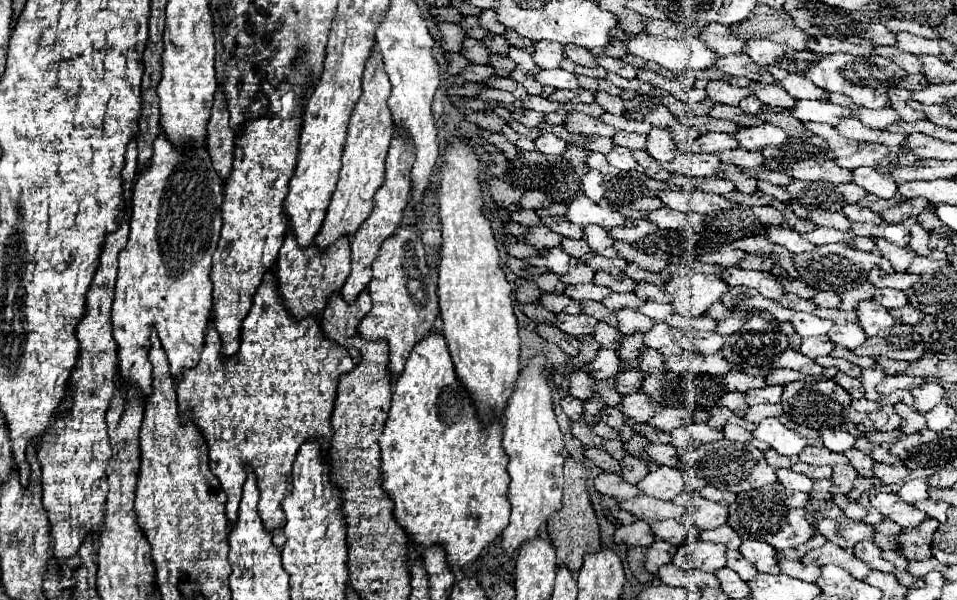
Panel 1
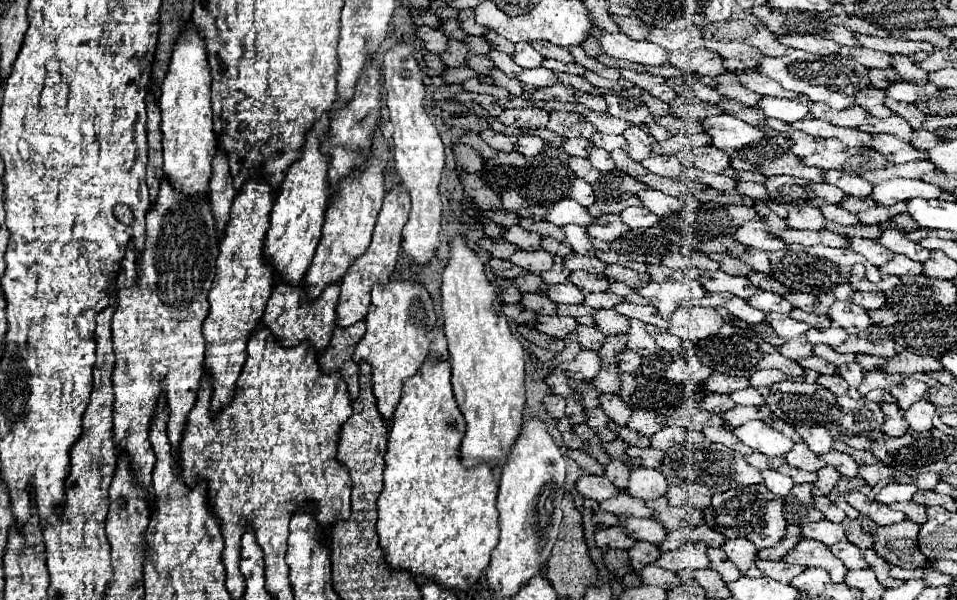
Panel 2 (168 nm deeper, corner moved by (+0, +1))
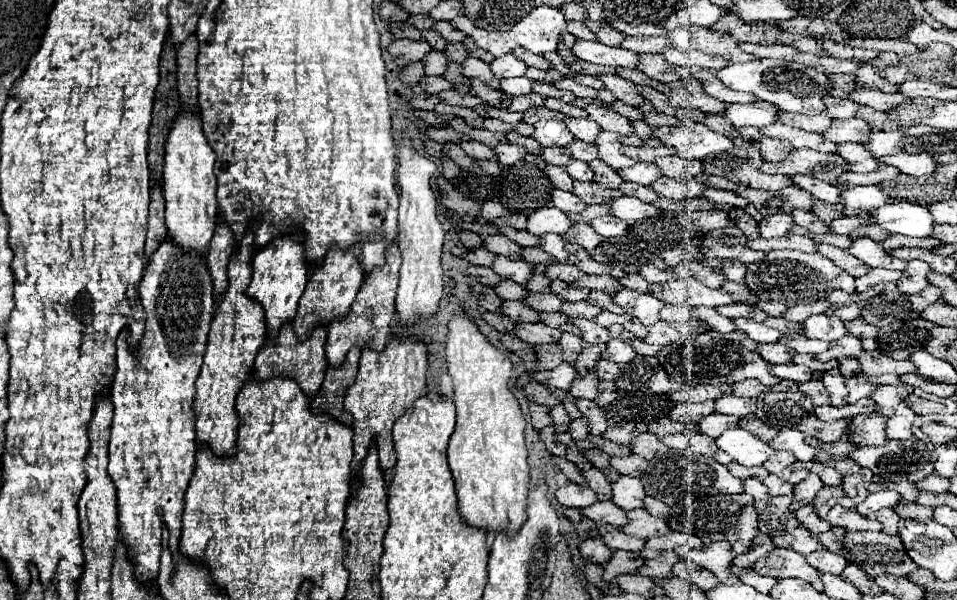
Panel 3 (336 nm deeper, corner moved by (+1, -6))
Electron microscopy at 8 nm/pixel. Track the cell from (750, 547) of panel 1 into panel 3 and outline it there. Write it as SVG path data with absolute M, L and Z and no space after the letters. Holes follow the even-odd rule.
M725 540L705 544L703 548L681 546L681 548L677 548L677 552L683 560L691 560L701 568L711 570L725 584L737 584L739 582L739 578L731 572L735 552L733 552L731 544L725 542Z

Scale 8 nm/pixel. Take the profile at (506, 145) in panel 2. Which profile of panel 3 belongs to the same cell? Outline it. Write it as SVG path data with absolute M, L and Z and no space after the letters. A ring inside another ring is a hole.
M467 140L461 144L461 148L475 160L493 160L495 154L493 154L493 148L485 146L485 144L479 144L475 140Z

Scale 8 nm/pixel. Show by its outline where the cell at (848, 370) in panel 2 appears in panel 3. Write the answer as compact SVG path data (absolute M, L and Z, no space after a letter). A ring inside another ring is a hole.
M829 370L823 374L823 384L825 390L831 394L831 404L833 406L843 406L847 404L847 386L845 386L845 376L839 370Z

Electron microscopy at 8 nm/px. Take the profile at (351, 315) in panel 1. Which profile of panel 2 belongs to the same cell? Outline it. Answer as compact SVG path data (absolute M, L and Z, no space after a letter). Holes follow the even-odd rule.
M358 321L356 325L342 329L336 327L334 335L330 339L330 345L324 353L318 357L318 365L322 373L340 373L350 389L350 401L354 403L358 397L358 365L352 361L354 349L358 341L362 339L362 333L366 333L364 321Z

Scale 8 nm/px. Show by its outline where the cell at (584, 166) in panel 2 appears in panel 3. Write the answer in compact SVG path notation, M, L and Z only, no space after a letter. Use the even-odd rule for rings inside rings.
M549 166L547 176L551 178L555 188L561 188L561 190L571 190L573 188L573 178L569 176L569 172L563 166Z

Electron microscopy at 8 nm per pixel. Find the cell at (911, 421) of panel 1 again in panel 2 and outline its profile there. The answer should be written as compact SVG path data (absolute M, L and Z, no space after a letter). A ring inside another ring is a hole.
M882 403L880 409L884 411L884 425L882 425L882 433L888 437L900 437L908 431L906 421L902 419L902 411L898 409L896 403Z

